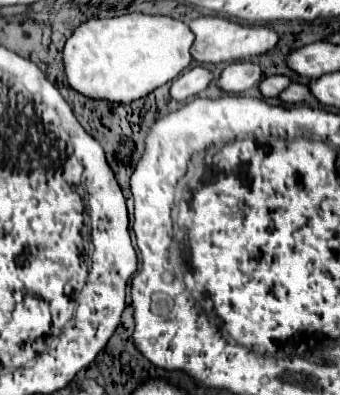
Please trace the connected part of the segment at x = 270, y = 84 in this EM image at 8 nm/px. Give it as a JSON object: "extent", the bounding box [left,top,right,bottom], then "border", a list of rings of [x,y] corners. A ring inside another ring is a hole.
{"extent":[256,76,290,98],"border":[[[270,76],[270,78],[264,78],[256,84],[258,92],[264,96],[264,98],[276,98],[282,88],[286,88],[290,84],[290,80],[286,76]]]}

